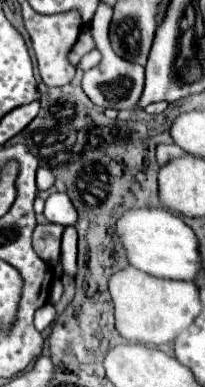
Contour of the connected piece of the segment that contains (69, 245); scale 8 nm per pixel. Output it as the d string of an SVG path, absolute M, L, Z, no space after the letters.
M66 227L62 235L62 269L70 277L76 277L76 241L76 229Z

